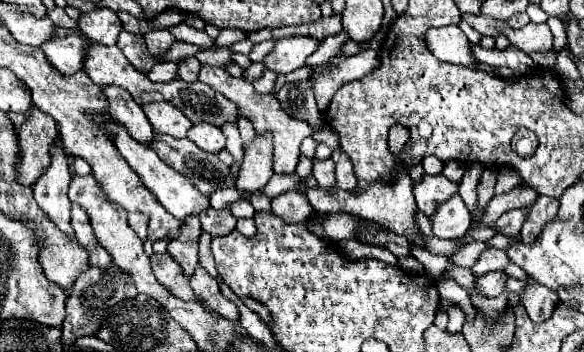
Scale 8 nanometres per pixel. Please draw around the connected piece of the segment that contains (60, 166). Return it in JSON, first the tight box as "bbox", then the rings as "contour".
{"bbox":[33,143,71,237],"contour":[[[57,143],[51,145],[51,165],[35,181],[33,193],[39,207],[51,217],[51,221],[71,237],[71,201],[67,187],[71,183],[71,165],[67,153]]]}

